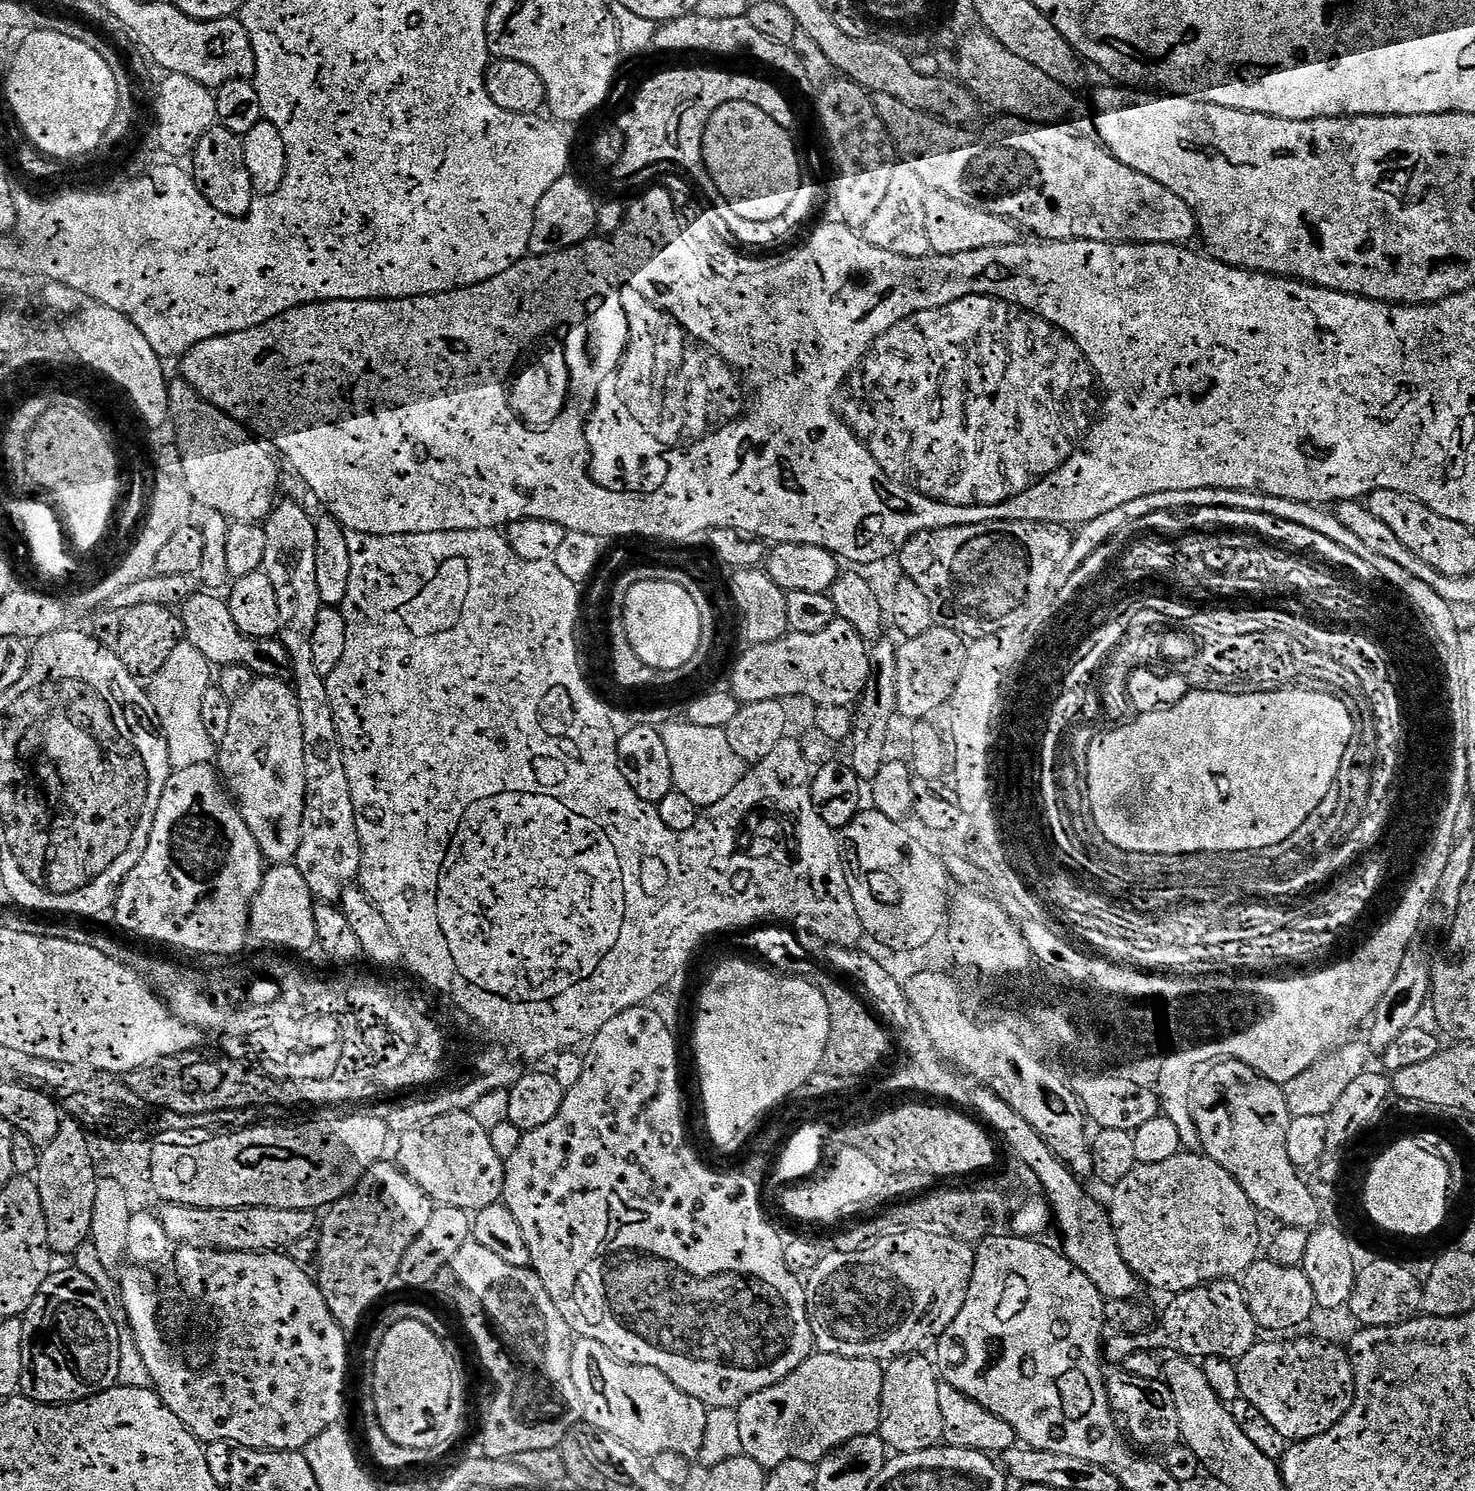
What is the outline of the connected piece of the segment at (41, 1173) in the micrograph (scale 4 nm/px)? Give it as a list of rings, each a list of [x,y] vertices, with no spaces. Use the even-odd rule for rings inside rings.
[[[65,1119],[60,1133],[49,1144],[43,1145],[40,1165],[34,1179],[42,1198],[42,1210],[48,1223],[48,1245],[53,1253],[68,1256],[90,1240],[91,1218],[95,1210],[98,1164],[92,1161],[92,1148],[88,1136],[75,1124]]]

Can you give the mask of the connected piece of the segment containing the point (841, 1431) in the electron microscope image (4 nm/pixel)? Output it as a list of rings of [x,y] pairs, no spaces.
[[[813,1351],[812,1355],[806,1358],[806,1362],[802,1362],[798,1370],[782,1378],[782,1382],[750,1394],[750,1398],[743,1400],[735,1409],[743,1455],[754,1458],[754,1462],[761,1464],[765,1470],[774,1469],[787,1460],[816,1464],[833,1450],[858,1439],[859,1436],[879,1433],[883,1381],[884,1368],[879,1360]]]

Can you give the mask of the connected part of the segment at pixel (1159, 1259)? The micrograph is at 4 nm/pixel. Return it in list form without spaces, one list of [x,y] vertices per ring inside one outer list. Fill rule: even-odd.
[[[1184,1150],[1181,1151],[1180,1155],[1174,1158],[1166,1158],[1164,1162],[1158,1162],[1157,1164],[1137,1164],[1132,1172],[1114,1185],[1111,1192],[1110,1217],[1113,1230],[1116,1232],[1118,1249],[1121,1250],[1126,1266],[1147,1287],[1149,1284],[1152,1288],[1161,1288],[1162,1291],[1168,1292],[1167,1294],[1188,1291],[1192,1287],[1208,1284],[1212,1280],[1239,1277],[1258,1259],[1259,1252],[1256,1251],[1260,1248],[1260,1228],[1256,1225],[1257,1208],[1250,1202],[1246,1190],[1242,1190],[1242,1186],[1238,1186],[1236,1179],[1226,1169],[1218,1166],[1218,1162],[1214,1162],[1209,1156],[1203,1155],[1199,1151]]]

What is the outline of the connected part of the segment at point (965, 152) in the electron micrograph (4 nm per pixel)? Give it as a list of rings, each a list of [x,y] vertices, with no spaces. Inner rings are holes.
[[[875,93],[874,103],[877,114],[879,114],[891,136],[892,143],[896,145],[897,153],[901,157],[905,156],[912,163],[913,170],[929,184],[927,186],[929,189],[946,194],[950,198],[958,198],[958,202],[966,202],[966,206],[986,210],[986,214],[1001,216],[1005,222],[1011,222],[1019,226],[1025,233],[1033,232],[1036,235],[1033,237],[1040,240],[1093,240],[1094,242],[1106,242],[1107,244],[1179,244],[1184,246],[1189,243],[1188,239],[1192,235],[1194,237],[1197,235],[1196,215],[1194,215],[1190,206],[1186,206],[1186,202],[1182,202],[1182,198],[1178,198],[1178,194],[1166,190],[1166,186],[1162,186],[1162,182],[1154,182],[1154,178],[1146,178],[1146,174],[1138,174],[1138,170],[1130,170],[1130,166],[1118,162],[1118,158],[1114,158],[1112,153],[1100,143],[1099,139],[1075,132],[1068,125],[1068,122],[1048,122],[1041,126],[1039,123],[1019,118],[996,118],[1000,120],[986,125],[981,132],[972,132],[976,130],[968,126],[953,126],[950,123],[945,123],[944,120],[937,118],[935,115],[921,112],[910,107],[910,105],[903,104],[898,98],[894,98],[890,94]]]

